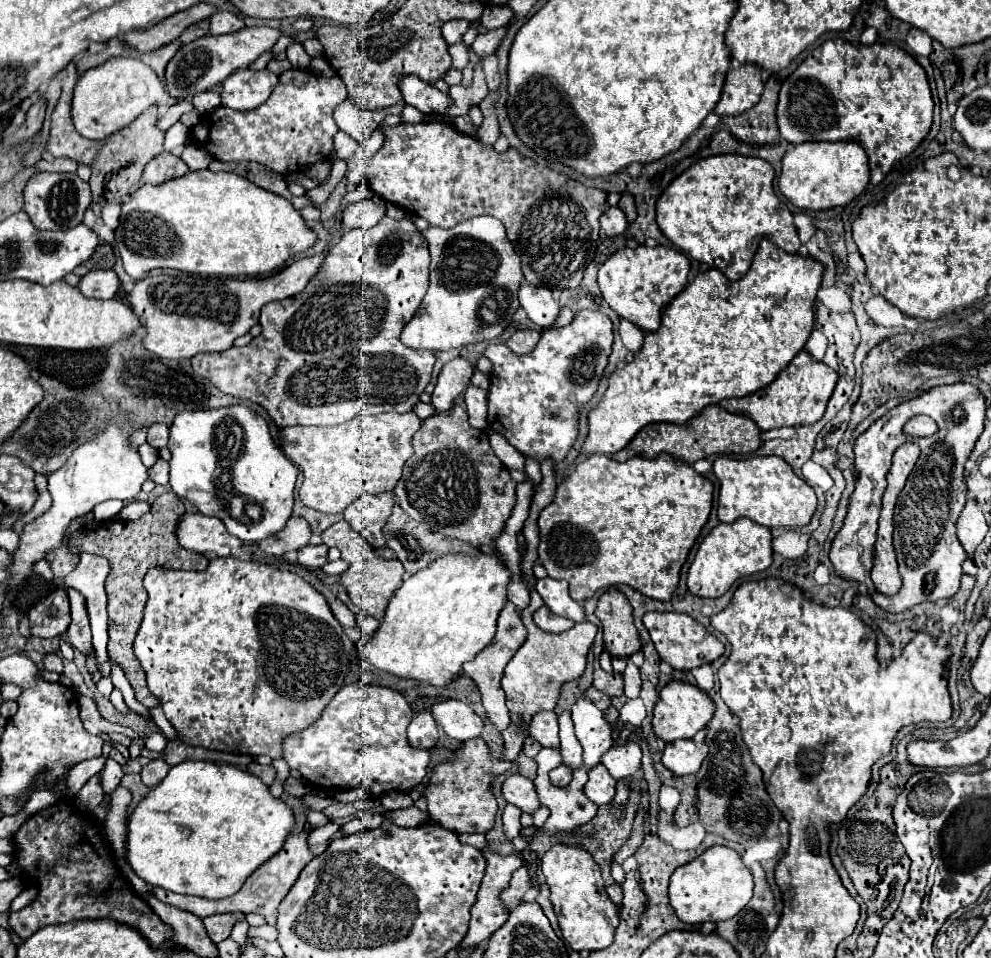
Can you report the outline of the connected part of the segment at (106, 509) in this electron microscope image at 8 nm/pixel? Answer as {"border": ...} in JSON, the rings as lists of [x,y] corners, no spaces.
{"border":[[[113,499],[104,501],[94,507],[94,517],[99,521],[109,520],[117,515],[123,506],[124,502],[121,500]]]}

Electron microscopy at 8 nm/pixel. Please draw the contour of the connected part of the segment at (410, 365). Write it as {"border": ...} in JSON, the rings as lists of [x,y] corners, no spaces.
{"border":[[[383,217],[371,229],[351,229],[351,231],[347,231],[341,237],[341,241],[331,247],[331,251],[329,251],[329,255],[325,259],[325,267],[321,269],[321,273],[315,279],[311,279],[311,283],[305,287],[305,291],[301,291],[299,295],[293,295],[293,297],[289,297],[285,301],[273,301],[273,303],[265,305],[261,309],[263,331],[247,347],[231,347],[231,349],[221,351],[221,353],[195,355],[191,359],[193,371],[197,371],[197,375],[209,379],[219,391],[223,391],[227,395],[233,395],[237,399],[247,399],[247,401],[253,401],[253,403],[261,405],[269,413],[269,417],[273,419],[273,423],[277,427],[339,425],[339,423],[345,423],[345,421],[353,419],[365,405],[383,405],[383,411],[387,409],[387,411],[395,411],[395,413],[407,413],[419,401],[419,395],[425,391],[427,383],[431,381],[431,369],[435,365],[435,353],[433,351],[413,351],[411,347],[405,347],[401,343],[401,339],[399,339],[405,323],[409,323],[409,319],[413,319],[413,315],[419,311],[419,305],[421,305],[421,299],[425,297],[427,287],[429,287],[429,251],[427,251],[427,245],[423,243],[415,223],[409,217],[405,217],[405,219]]]}

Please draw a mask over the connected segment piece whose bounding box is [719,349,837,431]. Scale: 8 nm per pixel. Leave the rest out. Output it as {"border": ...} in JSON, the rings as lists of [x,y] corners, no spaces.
{"border":[[[803,349],[789,363],[789,367],[779,373],[779,377],[773,383],[769,383],[767,387],[763,387],[755,393],[739,397],[739,399],[725,399],[719,405],[723,409],[727,409],[729,413],[745,415],[745,417],[753,419],[763,431],[783,427],[783,425],[793,425],[793,427],[811,425],[823,417],[827,401],[831,399],[835,385],[837,385],[837,373],[831,367],[825,367],[823,361],[813,359]]]}

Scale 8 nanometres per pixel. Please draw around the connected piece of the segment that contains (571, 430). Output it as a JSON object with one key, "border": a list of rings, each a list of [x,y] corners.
{"border":[[[581,311],[575,315],[573,323],[567,325],[567,327],[551,327],[551,329],[545,329],[537,347],[529,353],[529,355],[515,355],[509,347],[505,345],[489,345],[487,351],[485,351],[485,357],[493,363],[493,373],[491,373],[491,387],[489,387],[489,427],[497,433],[501,433],[517,451],[521,451],[525,457],[537,457],[537,459],[545,459],[545,457],[551,457],[555,461],[561,461],[567,451],[571,449],[573,441],[577,439],[577,407],[579,405],[585,405],[593,393],[597,391],[597,385],[599,385],[599,379],[603,375],[603,369],[607,367],[607,359],[611,355],[611,345],[613,345],[613,327],[611,327],[611,319],[607,315],[603,315],[601,311]]]}

